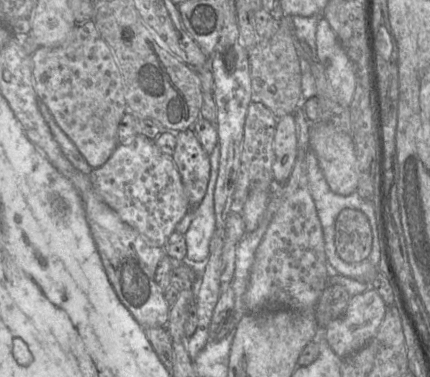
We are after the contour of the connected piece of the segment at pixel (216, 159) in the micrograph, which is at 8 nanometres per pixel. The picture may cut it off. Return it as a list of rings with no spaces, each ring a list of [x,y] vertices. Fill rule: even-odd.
[[[219,143],[210,155],[210,163],[210,179],[206,194],[197,206],[191,208],[194,213],[194,219],[188,231],[184,234],[187,245],[186,258],[196,262],[201,262],[208,258],[210,241],[216,230],[214,191],[220,165]]]

